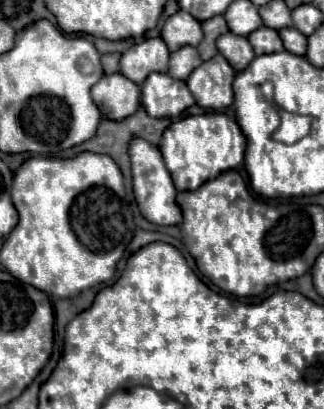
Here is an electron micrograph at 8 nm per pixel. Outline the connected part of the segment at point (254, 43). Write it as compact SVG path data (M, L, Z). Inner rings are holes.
M259 27L247 39L249 39L251 47L255 49L255 55L265 55L265 53L273 53L273 51L283 49L279 33L275 29L269 29L269 27Z

